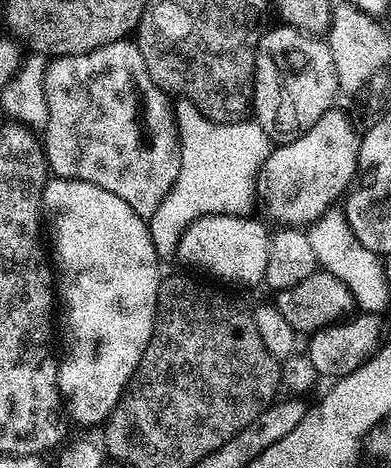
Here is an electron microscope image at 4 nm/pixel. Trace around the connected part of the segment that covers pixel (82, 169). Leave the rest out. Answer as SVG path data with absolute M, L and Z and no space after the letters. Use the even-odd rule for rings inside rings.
M119 39L110 45L102 45L85 55L61 55L53 58L51 62L48 72L43 72L42 75L44 95L49 111L47 126L42 133L42 142L44 156L48 159L49 172L58 179L90 181L90 185L98 185L102 189L106 189L106 193L114 193L118 197L122 197L122 201L126 201L126 205L130 205L130 209L134 209L134 213L149 217L162 205L162 201L166 201L180 172L180 134L176 128L173 104L170 102L169 96L154 81L154 77L150 77L150 69L146 69L146 61L142 61L142 53L136 47L135 42Z

